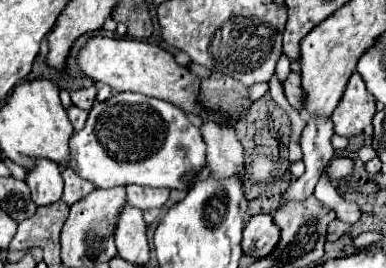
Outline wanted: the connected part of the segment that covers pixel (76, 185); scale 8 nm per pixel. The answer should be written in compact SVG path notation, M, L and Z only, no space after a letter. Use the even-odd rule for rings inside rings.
M64 169L62 171L62 179L64 179L64 193L62 193L62 201L66 205L72 205L76 201L80 201L82 197L86 197L88 193L94 191L94 185L90 185L88 181L82 181L72 169Z

